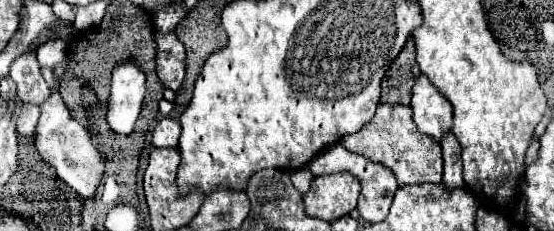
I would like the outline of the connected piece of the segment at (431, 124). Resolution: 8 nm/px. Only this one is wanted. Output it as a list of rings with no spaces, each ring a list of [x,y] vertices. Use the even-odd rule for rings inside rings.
[[[420,75],[412,89],[414,123],[434,141],[442,141],[442,137],[452,129],[452,105],[450,101],[438,93],[438,89],[428,81],[426,75]]]

